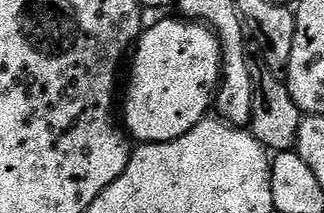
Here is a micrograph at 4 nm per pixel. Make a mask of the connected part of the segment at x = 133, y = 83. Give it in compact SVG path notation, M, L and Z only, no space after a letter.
M175 18L164 19L153 27L151 24L130 55L132 72L128 75L128 92L122 95L122 127L137 144L169 143L190 133L211 107L213 110L214 96L222 82L216 32L203 23Z

